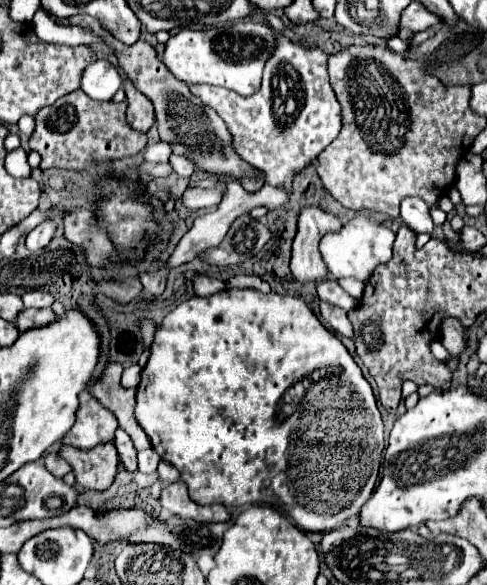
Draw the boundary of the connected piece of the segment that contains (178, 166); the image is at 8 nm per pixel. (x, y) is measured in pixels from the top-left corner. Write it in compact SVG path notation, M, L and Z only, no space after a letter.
M172 154L169 163L173 171L180 177L190 177L194 171L194 164L182 156Z

